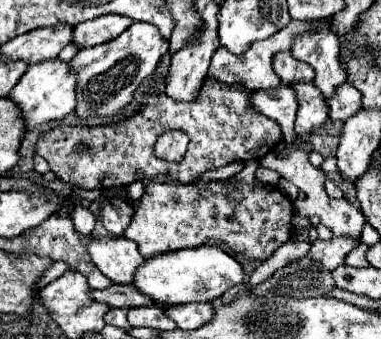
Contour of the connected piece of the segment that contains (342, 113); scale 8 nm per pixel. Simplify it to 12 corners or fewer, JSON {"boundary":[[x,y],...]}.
{"boundary":[[345,82],[327,100],[333,122],[345,122],[361,108],[361,92]]}

